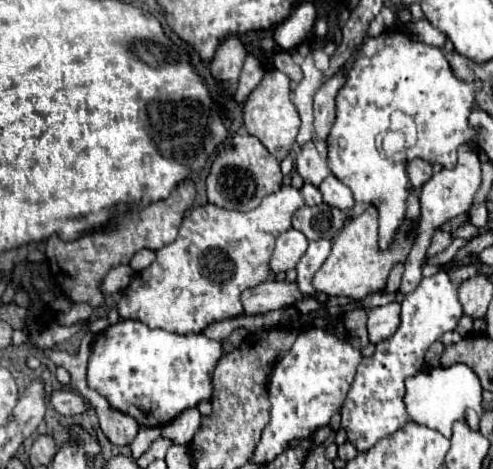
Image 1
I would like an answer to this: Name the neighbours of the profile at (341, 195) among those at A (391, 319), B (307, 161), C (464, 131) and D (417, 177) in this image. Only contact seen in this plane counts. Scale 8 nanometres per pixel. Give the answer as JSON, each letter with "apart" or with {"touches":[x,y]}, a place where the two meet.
{"A":"apart","B":{"touches":[323,180]},"C":{"touches":[344,184]},"D":"apart"}

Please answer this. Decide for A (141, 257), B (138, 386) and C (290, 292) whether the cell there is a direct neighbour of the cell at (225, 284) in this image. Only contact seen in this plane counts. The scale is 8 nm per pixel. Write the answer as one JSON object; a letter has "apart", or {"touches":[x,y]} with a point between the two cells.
{"A":{"touches":[148,265]},"B":{"touches":[160,329]},"C":{"touches":[250,288]}}

